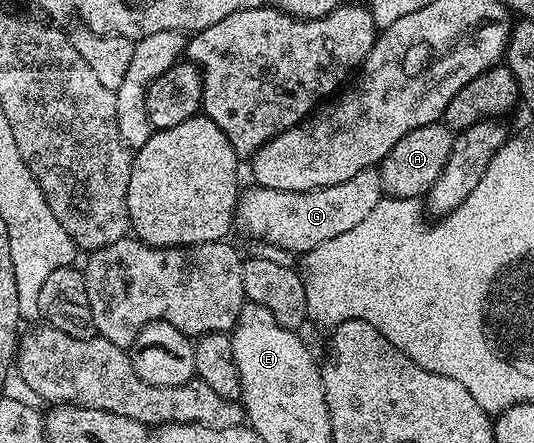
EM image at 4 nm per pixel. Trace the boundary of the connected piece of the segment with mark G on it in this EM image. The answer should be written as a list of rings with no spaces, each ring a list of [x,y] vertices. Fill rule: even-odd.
[[[377,168],[360,171],[352,179],[344,179],[344,183],[336,183],[332,187],[320,187],[312,191],[276,191],[261,187],[250,187],[241,194],[236,210],[236,221],[250,237],[255,237],[258,243],[275,245],[286,249],[291,255],[301,255],[320,247],[320,243],[328,243],[328,239],[336,239],[336,235],[344,235],[344,231],[352,231],[363,219],[372,212],[372,207],[380,203],[384,196],[380,175]]]

